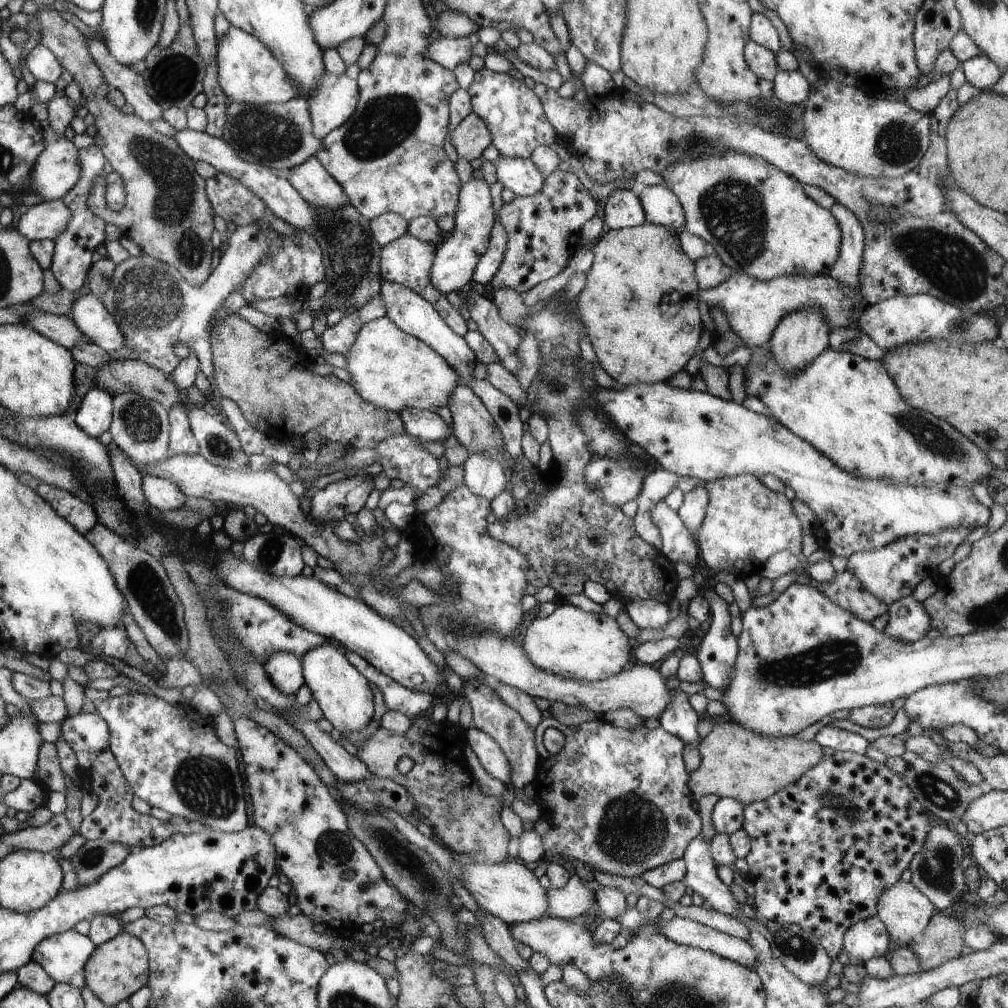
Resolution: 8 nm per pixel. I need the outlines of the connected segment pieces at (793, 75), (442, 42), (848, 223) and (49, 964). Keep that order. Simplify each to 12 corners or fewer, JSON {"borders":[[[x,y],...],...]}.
{"borders":[[[798,69],[778,71],[773,96],[803,103],[811,85]],[[466,38],[436,39],[427,57],[454,70],[472,56]],[[848,207],[829,211],[840,227],[839,257],[828,275],[858,289],[865,249],[861,222]],[[72,929],[40,942],[32,960],[57,983],[85,987],[96,947]]]}

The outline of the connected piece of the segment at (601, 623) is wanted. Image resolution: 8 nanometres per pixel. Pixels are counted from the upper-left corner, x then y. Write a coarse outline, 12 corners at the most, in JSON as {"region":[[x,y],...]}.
{"region":[[561,604],[526,630],[531,661],[601,681],[636,662],[615,618]]}

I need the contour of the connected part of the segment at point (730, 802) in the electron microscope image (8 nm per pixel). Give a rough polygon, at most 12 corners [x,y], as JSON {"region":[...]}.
{"region":[[722,797],[712,810],[717,833],[743,828],[745,804]]}

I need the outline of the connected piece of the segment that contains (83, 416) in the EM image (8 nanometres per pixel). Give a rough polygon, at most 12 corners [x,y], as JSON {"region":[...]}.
{"region":[[94,386],[73,413],[98,439],[112,424],[113,396]]}

